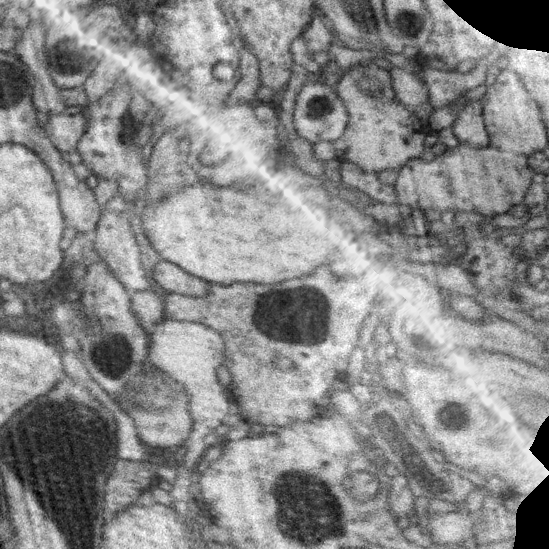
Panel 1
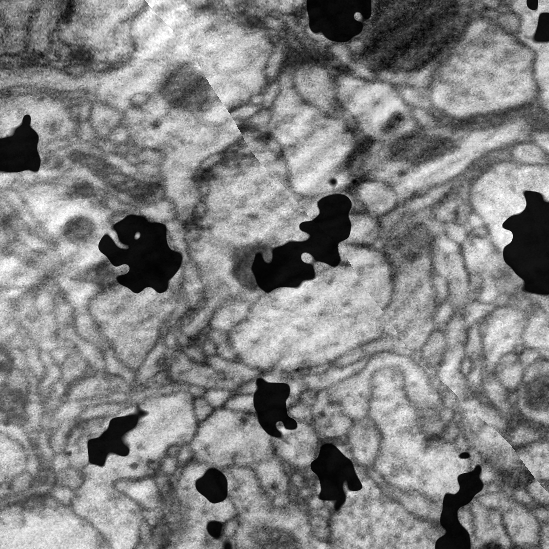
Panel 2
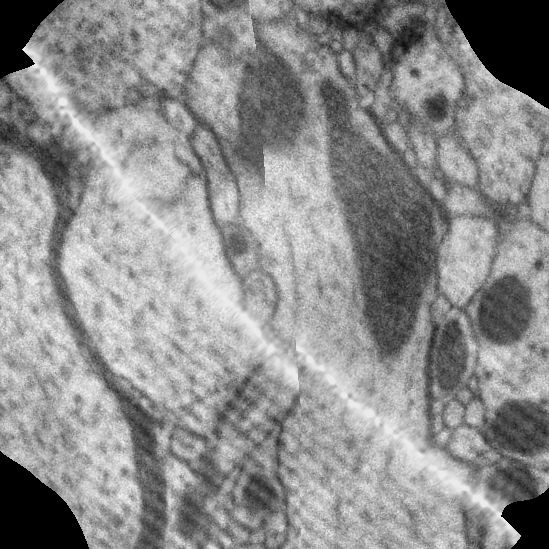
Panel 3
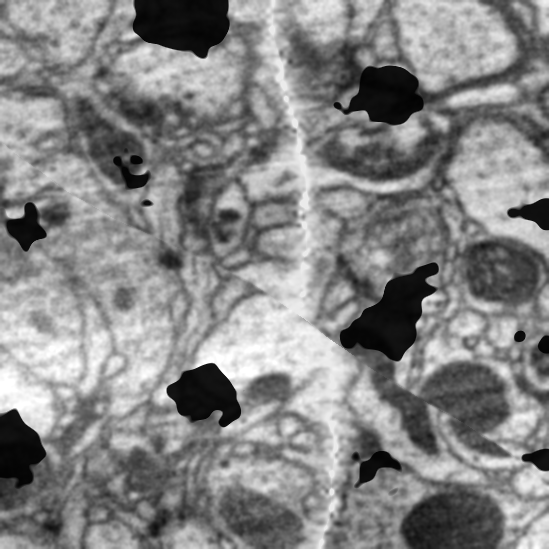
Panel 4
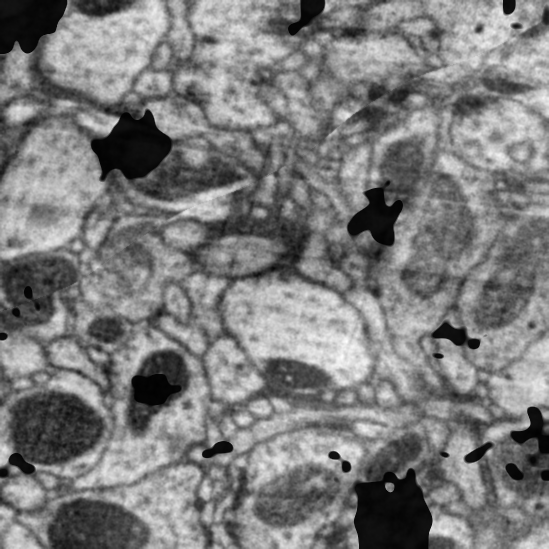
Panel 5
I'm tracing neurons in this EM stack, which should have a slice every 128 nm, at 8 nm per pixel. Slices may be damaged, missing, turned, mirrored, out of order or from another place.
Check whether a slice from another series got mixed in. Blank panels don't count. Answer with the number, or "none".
3

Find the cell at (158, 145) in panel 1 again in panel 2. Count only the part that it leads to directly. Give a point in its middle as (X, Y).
(411, 316)

